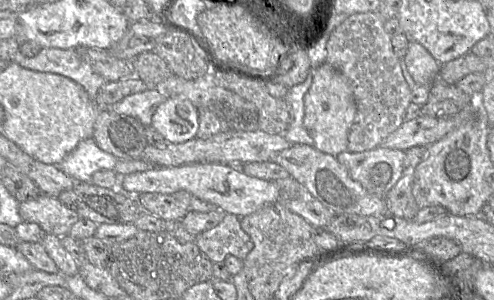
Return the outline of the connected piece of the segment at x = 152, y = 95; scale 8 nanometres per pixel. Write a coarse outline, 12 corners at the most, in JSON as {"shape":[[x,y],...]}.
{"shape":[[148,88],[113,104],[118,114],[151,126],[157,107],[168,96]]}

